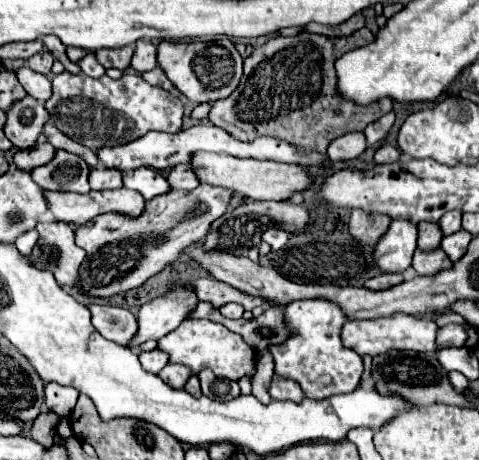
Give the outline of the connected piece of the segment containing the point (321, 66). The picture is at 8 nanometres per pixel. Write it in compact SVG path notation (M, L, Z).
M360 28L352 36L342 36L342 38L328 38L320 34L308 34L308 32L300 32L298 36L292 36L292 38L276 36L244 58L244 76L238 88L228 98L210 102L208 120L242 142L252 142L256 136L274 136L278 140L284 140L296 146L300 152L326 154L326 148L334 138L344 136L348 132L362 132L370 122L376 122L378 118L382 118L392 110L392 100L380 100L380 104L372 104L368 108L356 108L356 104L344 98L338 98L338 92L336 92L334 60L346 54L348 50L360 48L372 40L374 40L374 34L368 28Z

